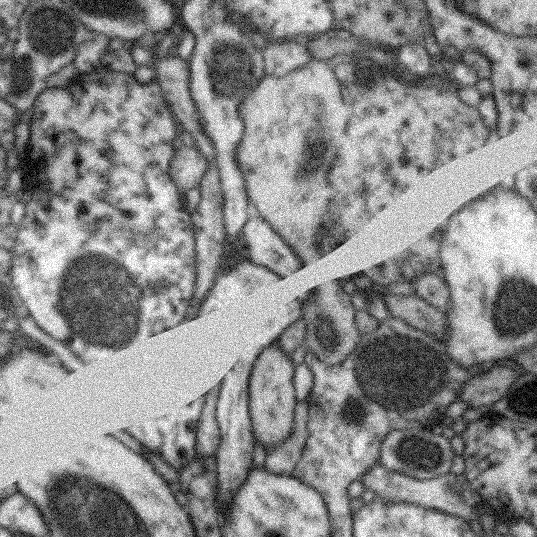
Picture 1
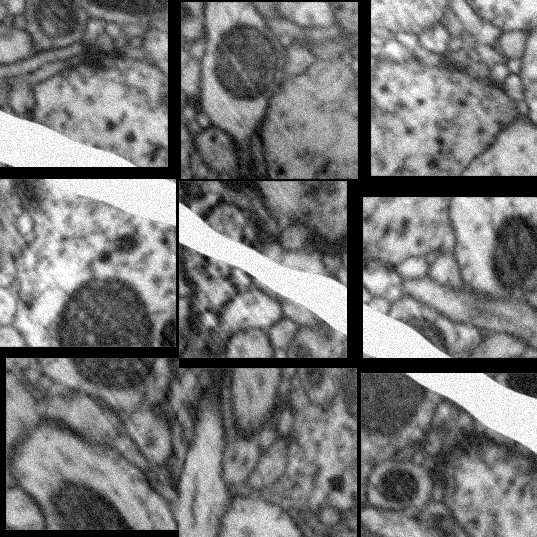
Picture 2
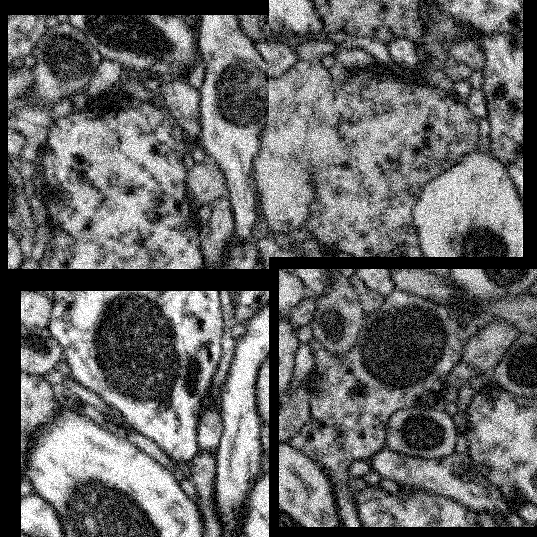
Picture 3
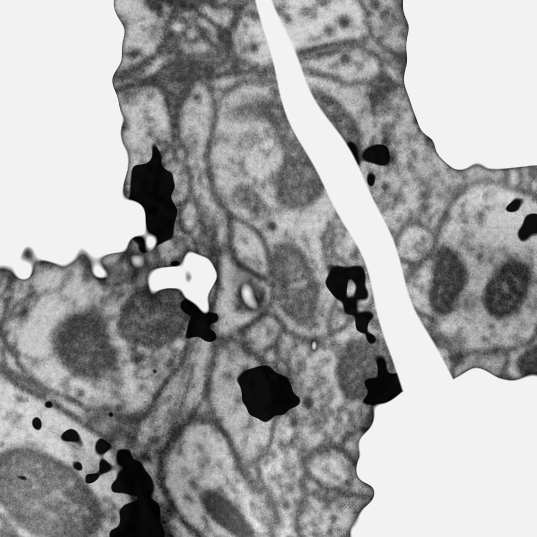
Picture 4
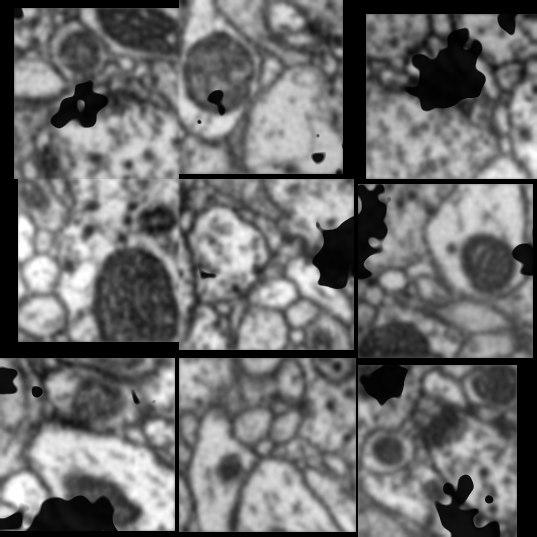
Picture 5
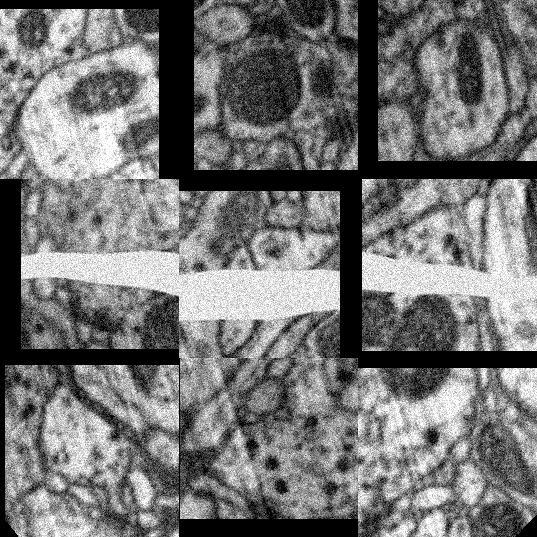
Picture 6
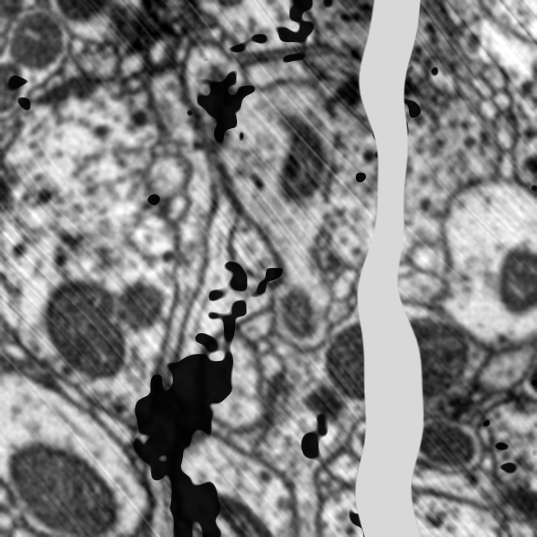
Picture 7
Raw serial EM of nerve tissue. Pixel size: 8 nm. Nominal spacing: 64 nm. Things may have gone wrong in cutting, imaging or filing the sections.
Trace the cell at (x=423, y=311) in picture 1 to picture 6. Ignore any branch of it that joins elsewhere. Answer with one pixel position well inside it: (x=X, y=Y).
(x=217, y=148)

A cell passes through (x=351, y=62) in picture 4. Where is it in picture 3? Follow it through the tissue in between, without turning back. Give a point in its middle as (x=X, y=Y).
(x=275, y=59)

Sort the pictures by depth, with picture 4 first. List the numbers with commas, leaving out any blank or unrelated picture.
4, 6, 7, 1, 3, 2, 5

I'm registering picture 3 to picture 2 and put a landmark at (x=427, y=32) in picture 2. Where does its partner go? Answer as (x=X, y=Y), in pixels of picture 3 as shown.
(x=393, y=37)

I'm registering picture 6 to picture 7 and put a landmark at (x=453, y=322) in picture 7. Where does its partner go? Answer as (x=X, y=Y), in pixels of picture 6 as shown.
(x=213, y=93)

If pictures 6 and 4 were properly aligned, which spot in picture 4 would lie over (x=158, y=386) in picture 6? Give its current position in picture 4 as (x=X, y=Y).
(x=272, y=125)

